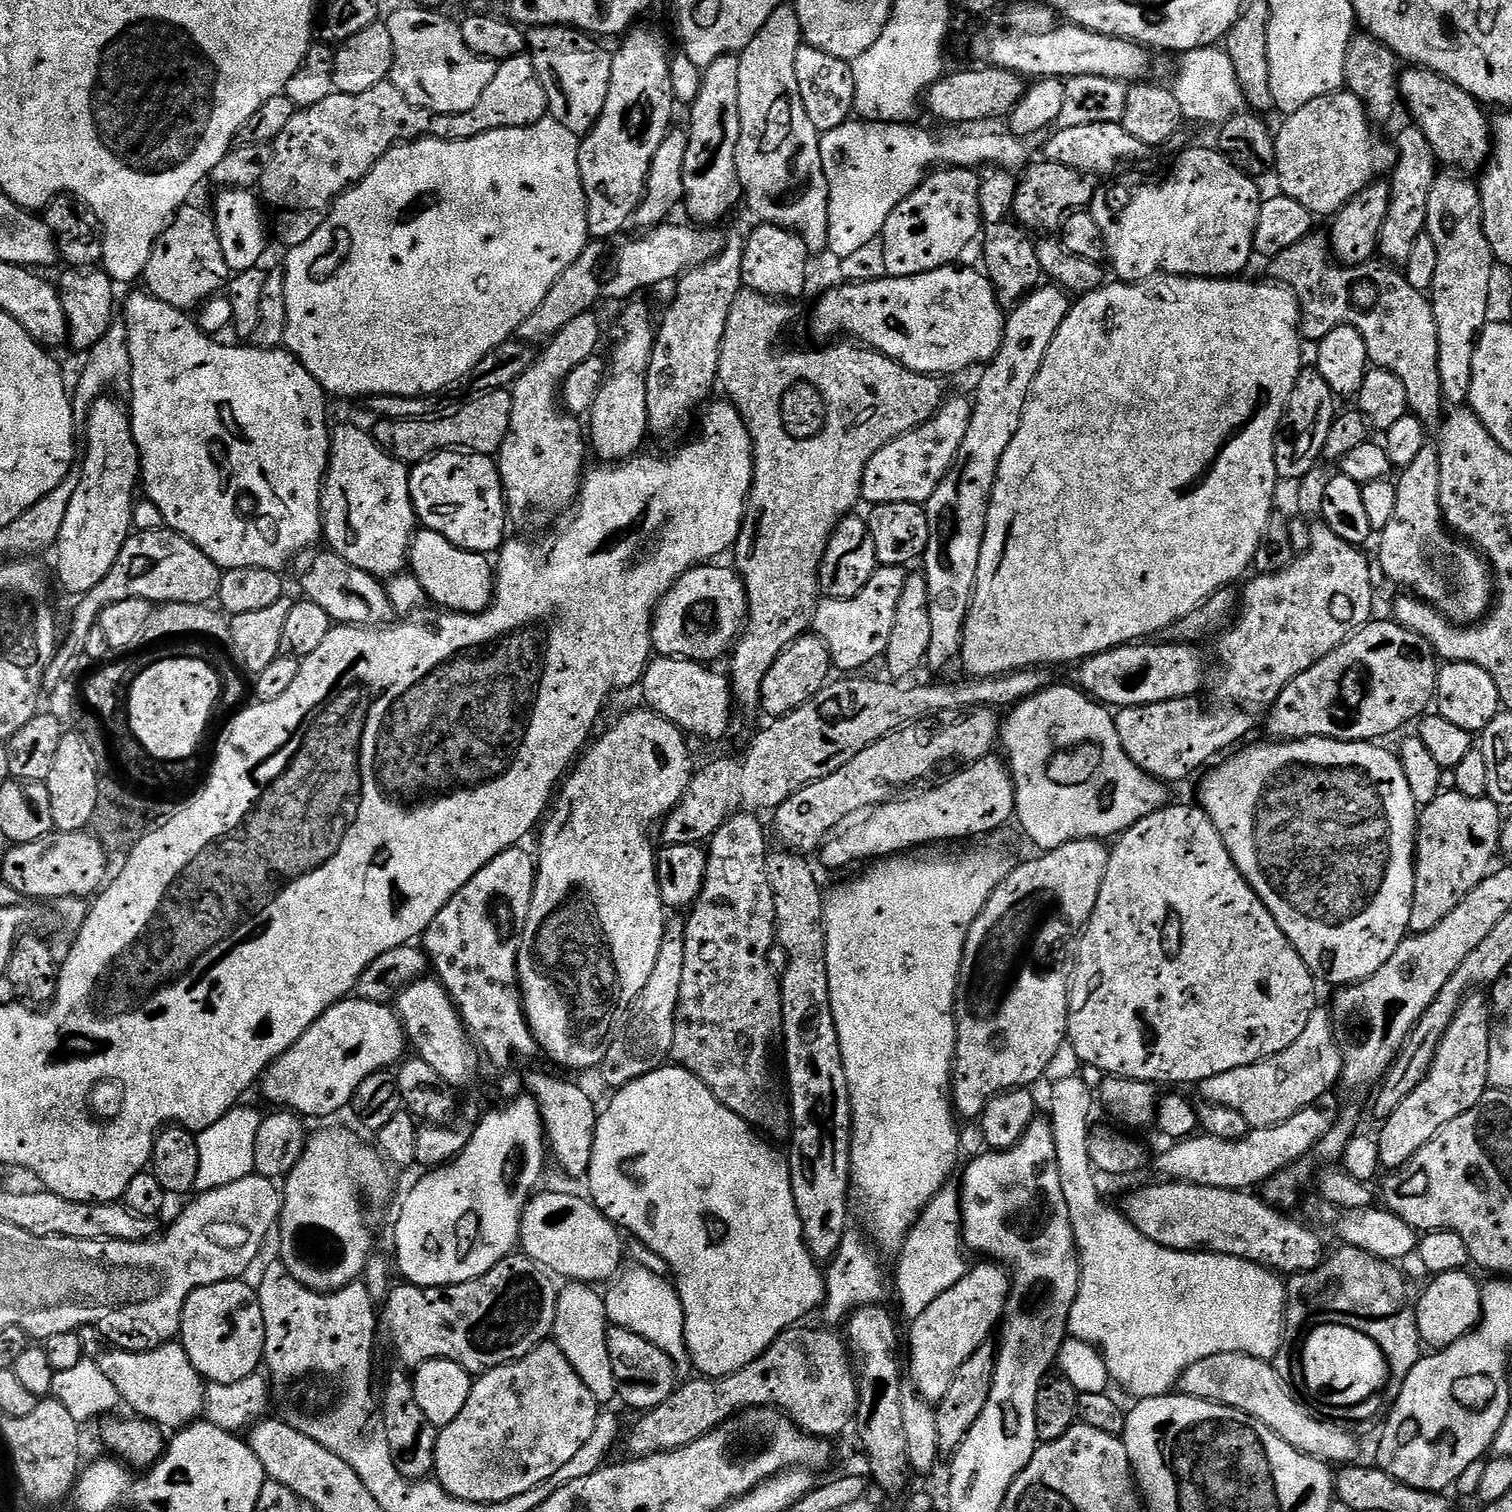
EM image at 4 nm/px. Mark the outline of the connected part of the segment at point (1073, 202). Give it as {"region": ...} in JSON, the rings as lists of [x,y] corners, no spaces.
{"region":[[[1041,159],[1040,164],[1035,162],[1029,163],[1023,169],[1022,175],[1019,177],[1016,185],[1016,197],[1012,203],[1012,216],[1015,223],[1029,233],[1044,232],[1040,234],[1056,234],[1063,229],[1064,221],[1072,215],[1073,212],[1078,212],[1087,209],[1093,198],[1096,197],[1098,191],[1098,180],[1095,176],[1088,176],[1084,172],[1078,170],[1070,170],[1070,166],[1058,166],[1058,162],[1050,162],[1049,160]]]}

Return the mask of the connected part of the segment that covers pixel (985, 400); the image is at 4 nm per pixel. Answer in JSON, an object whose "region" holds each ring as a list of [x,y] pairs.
{"region":[[[1048,282],[1033,288],[1007,313],[1002,346],[998,346],[998,354],[983,365],[981,372],[984,373],[976,384],[976,396],[971,397],[972,417],[970,426],[966,426],[966,438],[962,438],[962,446],[958,446],[952,469],[927,502],[930,542],[922,557],[926,598],[930,604],[927,671],[940,672],[959,657],[964,623],[978,578],[978,558],[982,558],[988,503],[998,466],[1002,454],[1006,454],[1006,446],[1010,446],[1014,434],[1018,434],[1034,378],[1038,378],[1038,370],[1042,370],[1042,358],[1046,358],[1046,350],[1050,350],[1050,342],[1054,334],[1058,334],[1058,326],[1062,326],[1069,307],[1069,293]]]}

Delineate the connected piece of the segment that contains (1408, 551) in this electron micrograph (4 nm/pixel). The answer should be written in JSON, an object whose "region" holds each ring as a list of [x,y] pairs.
{"region":[[[1428,442],[1415,455],[1414,462],[1402,468],[1400,480],[1395,481],[1398,499],[1394,505],[1394,518],[1386,530],[1379,533],[1380,568],[1388,580],[1401,584],[1401,589],[1419,596],[1429,606],[1442,613],[1447,620],[1461,626],[1472,626],[1488,615],[1494,604],[1494,576],[1490,565],[1471,544],[1450,534],[1440,509],[1440,463],[1435,443]]]}

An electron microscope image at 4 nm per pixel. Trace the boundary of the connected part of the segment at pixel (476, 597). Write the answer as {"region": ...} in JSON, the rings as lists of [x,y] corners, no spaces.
{"region":[[[420,530],[413,535],[408,548],[411,575],[422,582],[429,601],[441,604],[448,612],[484,612],[494,599],[494,564],[483,552],[471,552],[454,546],[442,534]]]}

